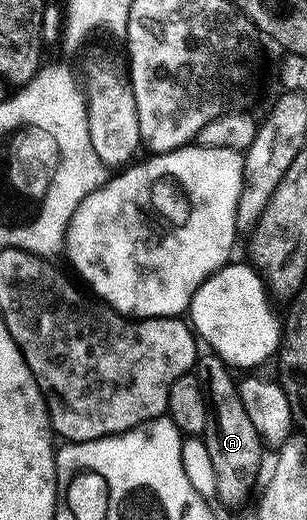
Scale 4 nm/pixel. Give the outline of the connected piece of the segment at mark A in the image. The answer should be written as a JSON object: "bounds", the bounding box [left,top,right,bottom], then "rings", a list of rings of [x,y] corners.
{"bounds":[192,354,264,504],"rings":[[[213,354],[199,355],[194,361],[192,375],[200,382],[202,393],[206,399],[206,431],[204,439],[208,446],[208,458],[212,458],[212,466],[216,469],[217,499],[230,504],[238,500],[254,484],[254,475],[262,460],[264,443],[258,436],[256,427],[248,418],[247,411],[238,393],[239,385],[232,375],[231,369],[218,356]]]}

